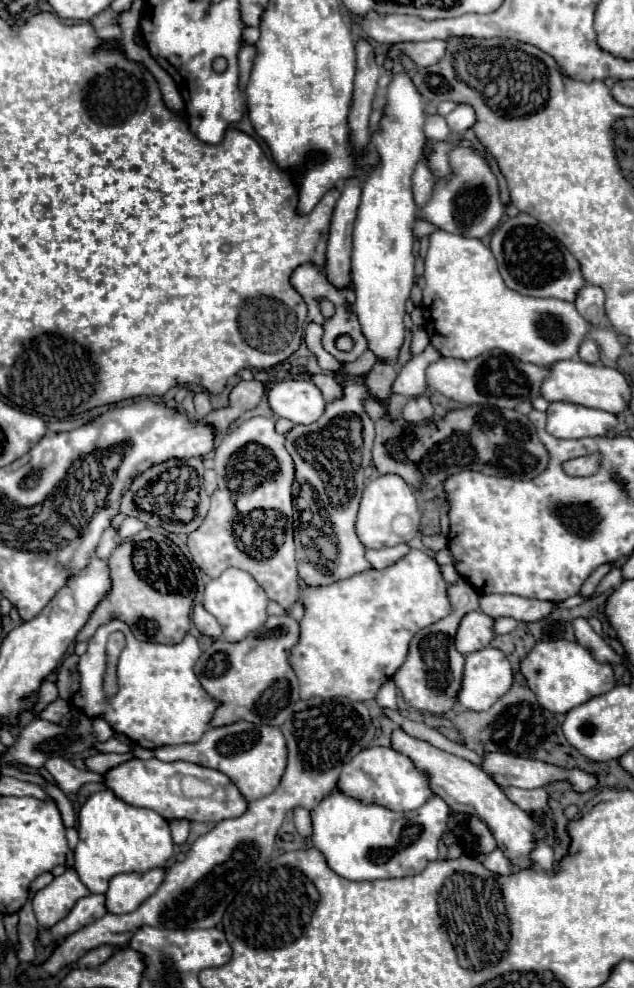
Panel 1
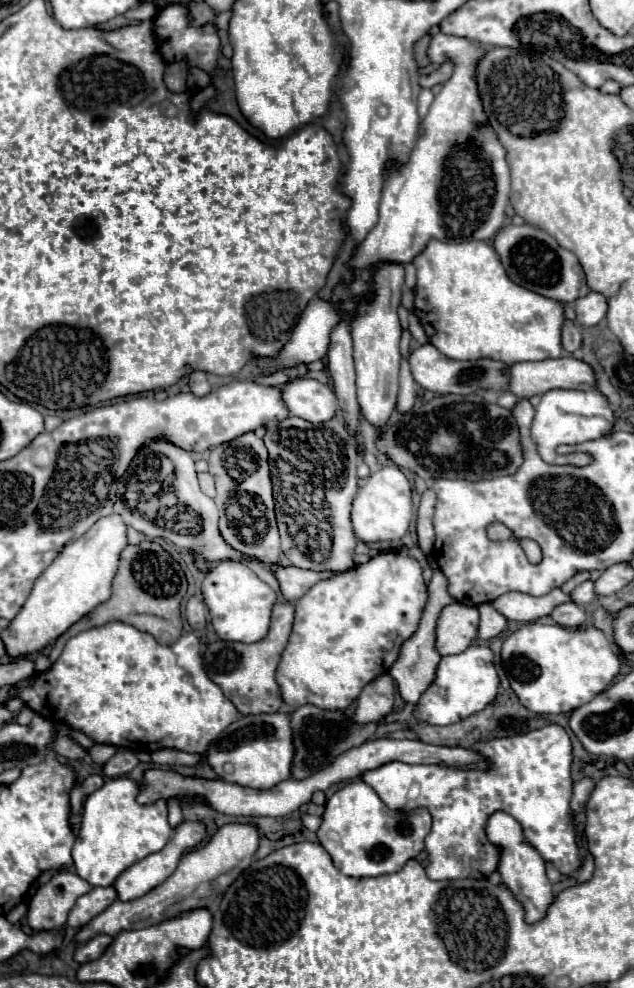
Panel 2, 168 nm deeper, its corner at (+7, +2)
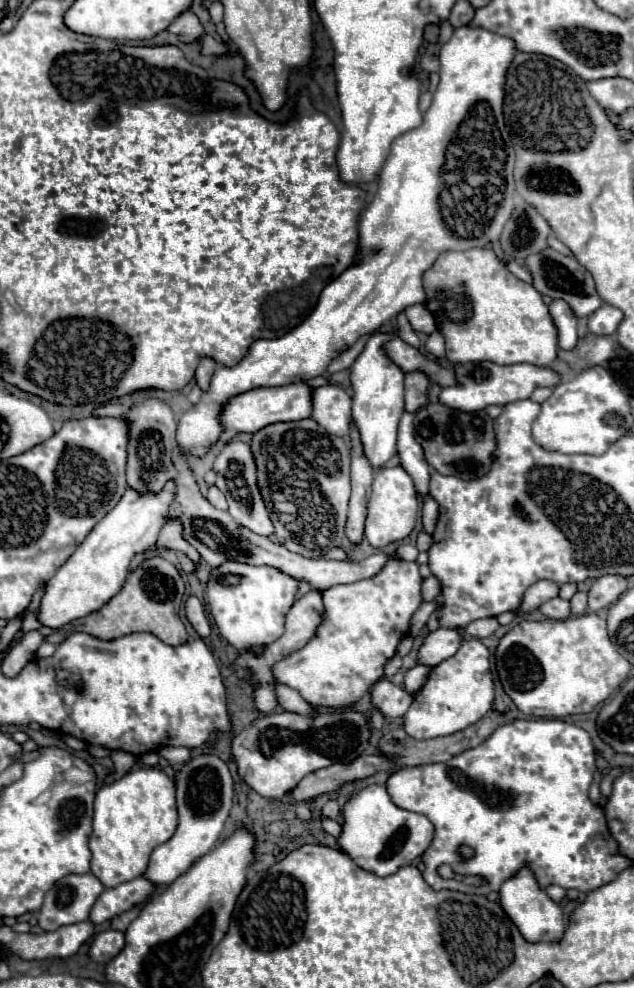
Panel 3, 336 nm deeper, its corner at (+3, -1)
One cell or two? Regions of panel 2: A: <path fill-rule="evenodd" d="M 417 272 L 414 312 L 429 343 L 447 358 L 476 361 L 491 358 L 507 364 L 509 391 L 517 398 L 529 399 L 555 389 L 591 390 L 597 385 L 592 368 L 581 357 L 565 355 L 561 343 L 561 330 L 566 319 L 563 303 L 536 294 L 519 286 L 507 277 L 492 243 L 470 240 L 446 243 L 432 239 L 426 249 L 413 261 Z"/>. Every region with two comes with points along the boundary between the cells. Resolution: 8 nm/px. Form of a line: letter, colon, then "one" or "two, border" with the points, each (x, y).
A: two, border (565, 355), (541, 360), (517, 361), (508, 368)

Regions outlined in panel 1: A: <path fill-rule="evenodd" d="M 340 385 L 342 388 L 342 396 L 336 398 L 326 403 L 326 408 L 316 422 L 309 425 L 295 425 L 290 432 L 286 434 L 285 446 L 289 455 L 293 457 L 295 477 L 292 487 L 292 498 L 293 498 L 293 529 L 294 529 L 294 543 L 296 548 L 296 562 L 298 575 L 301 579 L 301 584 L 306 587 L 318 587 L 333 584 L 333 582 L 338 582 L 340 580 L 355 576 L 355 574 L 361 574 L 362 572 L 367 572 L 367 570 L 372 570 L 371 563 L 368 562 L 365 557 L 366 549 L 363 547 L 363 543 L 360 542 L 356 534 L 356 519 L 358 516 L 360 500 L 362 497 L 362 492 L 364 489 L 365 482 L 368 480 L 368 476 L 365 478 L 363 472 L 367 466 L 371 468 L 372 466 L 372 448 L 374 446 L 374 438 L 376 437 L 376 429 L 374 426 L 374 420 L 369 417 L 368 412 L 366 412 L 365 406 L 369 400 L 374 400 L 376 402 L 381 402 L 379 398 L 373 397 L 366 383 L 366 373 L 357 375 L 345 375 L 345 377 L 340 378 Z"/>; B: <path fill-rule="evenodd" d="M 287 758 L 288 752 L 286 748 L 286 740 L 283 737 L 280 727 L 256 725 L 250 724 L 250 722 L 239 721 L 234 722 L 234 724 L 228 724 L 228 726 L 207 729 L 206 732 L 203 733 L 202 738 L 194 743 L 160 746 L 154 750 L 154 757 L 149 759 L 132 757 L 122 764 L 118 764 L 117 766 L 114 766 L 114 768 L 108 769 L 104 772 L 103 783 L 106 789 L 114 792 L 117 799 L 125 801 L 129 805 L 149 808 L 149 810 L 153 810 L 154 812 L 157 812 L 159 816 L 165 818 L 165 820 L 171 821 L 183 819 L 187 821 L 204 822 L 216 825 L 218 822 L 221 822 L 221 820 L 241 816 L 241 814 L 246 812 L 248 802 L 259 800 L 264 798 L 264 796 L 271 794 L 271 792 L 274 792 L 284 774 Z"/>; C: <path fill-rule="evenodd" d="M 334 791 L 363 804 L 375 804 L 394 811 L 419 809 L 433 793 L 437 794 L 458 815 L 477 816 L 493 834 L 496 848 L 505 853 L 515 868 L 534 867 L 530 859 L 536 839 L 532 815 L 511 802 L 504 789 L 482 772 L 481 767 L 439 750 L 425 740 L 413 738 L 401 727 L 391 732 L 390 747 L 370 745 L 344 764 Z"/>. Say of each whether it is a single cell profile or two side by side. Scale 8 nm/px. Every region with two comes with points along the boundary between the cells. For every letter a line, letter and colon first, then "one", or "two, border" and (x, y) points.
A: one
B: two, border (153, 757), (163, 761), (183, 759), (218, 769), (231, 780), (238, 792), (248, 801)
C: two, border (389, 747), (404, 754), (418, 769), (427, 775), (427, 786), (433, 792)

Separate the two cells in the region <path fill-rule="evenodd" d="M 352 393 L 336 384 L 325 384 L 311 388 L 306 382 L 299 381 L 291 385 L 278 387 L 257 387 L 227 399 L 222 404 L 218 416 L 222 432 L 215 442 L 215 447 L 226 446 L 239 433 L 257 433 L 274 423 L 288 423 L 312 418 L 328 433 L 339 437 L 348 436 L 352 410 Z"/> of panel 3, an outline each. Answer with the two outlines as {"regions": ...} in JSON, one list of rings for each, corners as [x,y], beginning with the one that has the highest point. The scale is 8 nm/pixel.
{"regions":[[[[299,381],[291,385],[278,387],[257,387],[227,399],[222,404],[222,412],[218,416],[222,432],[215,442],[215,447],[226,446],[239,433],[257,433],[274,423],[288,423],[311,418],[311,387]]],[[[336,384],[311,388],[311,418],[328,433],[348,436],[352,393]]]]}

